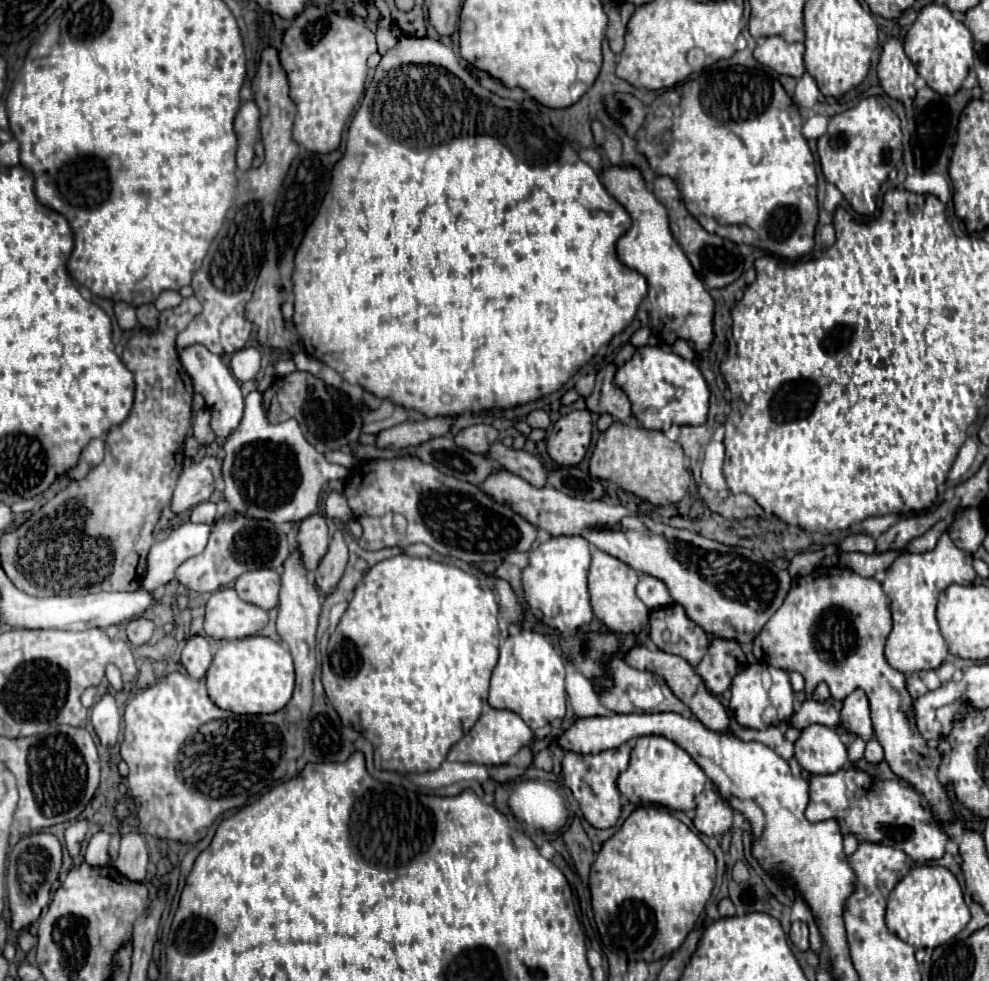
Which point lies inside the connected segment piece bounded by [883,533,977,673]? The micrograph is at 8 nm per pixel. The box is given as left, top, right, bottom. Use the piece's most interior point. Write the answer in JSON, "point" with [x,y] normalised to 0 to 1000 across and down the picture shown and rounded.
{"point":[924,592]}

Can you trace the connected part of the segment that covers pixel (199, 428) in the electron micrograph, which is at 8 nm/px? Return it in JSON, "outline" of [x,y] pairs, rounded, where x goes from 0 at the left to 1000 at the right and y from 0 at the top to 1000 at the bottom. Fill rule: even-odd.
{"outline":[[[203,417],[199,419],[197,423],[197,429],[195,429],[195,441],[197,441],[197,448],[203,452],[203,454],[209,454],[217,448],[213,435],[211,435],[211,419],[209,417]]]}

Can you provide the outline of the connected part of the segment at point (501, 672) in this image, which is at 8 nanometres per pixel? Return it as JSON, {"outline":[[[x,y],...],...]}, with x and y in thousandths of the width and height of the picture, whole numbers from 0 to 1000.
{"outline":[[[523,643],[511,651],[505,662],[505,674],[496,688],[496,702],[494,702],[494,719],[501,723],[515,723],[523,727],[539,745],[555,739],[559,733],[571,729],[571,676],[559,655],[543,645],[543,643]]]}

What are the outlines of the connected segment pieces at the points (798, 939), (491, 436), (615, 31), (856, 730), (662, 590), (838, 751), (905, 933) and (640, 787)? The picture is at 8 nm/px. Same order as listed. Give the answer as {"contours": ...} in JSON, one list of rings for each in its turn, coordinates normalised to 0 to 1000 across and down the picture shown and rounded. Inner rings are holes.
{"contours":[[[[812,939],[800,941],[798,957],[800,957],[800,961],[802,961],[808,969],[814,969],[814,967],[818,965],[818,947],[816,947],[816,941],[812,941]]],[[[476,433],[476,435],[470,435],[466,437],[462,443],[460,443],[460,450],[464,456],[472,458],[472,460],[478,460],[478,462],[486,462],[490,464],[490,460],[494,458],[494,454],[498,450],[503,450],[503,437],[496,435],[496,433]]],[[[624,5],[612,7],[612,13],[614,13],[614,17],[616,17],[614,40],[616,40],[616,46],[618,46],[618,52],[626,56],[628,50],[630,50],[630,34],[632,34],[632,25],[630,25],[628,19],[626,19],[626,9],[624,9]]],[[[871,702],[862,704],[850,723],[850,741],[862,749],[871,749],[875,755],[883,751],[883,741],[879,733],[879,715]]],[[[650,586],[646,596],[644,596],[644,609],[658,621],[668,621],[670,617],[676,619],[680,615],[674,598],[670,592],[662,590],[662,588],[656,588],[656,586]]],[[[818,739],[804,755],[804,774],[820,790],[838,790],[856,778],[856,764],[844,743]]],[[[931,882],[923,884],[901,908],[897,918],[895,941],[897,947],[909,957],[917,959],[925,967],[947,965],[964,957],[980,941],[980,925],[974,918],[974,908],[970,898],[958,884]]],[[[654,749],[646,751],[640,766],[638,776],[632,788],[626,790],[624,802],[626,806],[642,821],[646,819],[664,819],[678,827],[699,827],[703,825],[703,810],[711,806],[715,798],[715,790],[711,784],[680,755],[666,751],[666,749]]]]}

